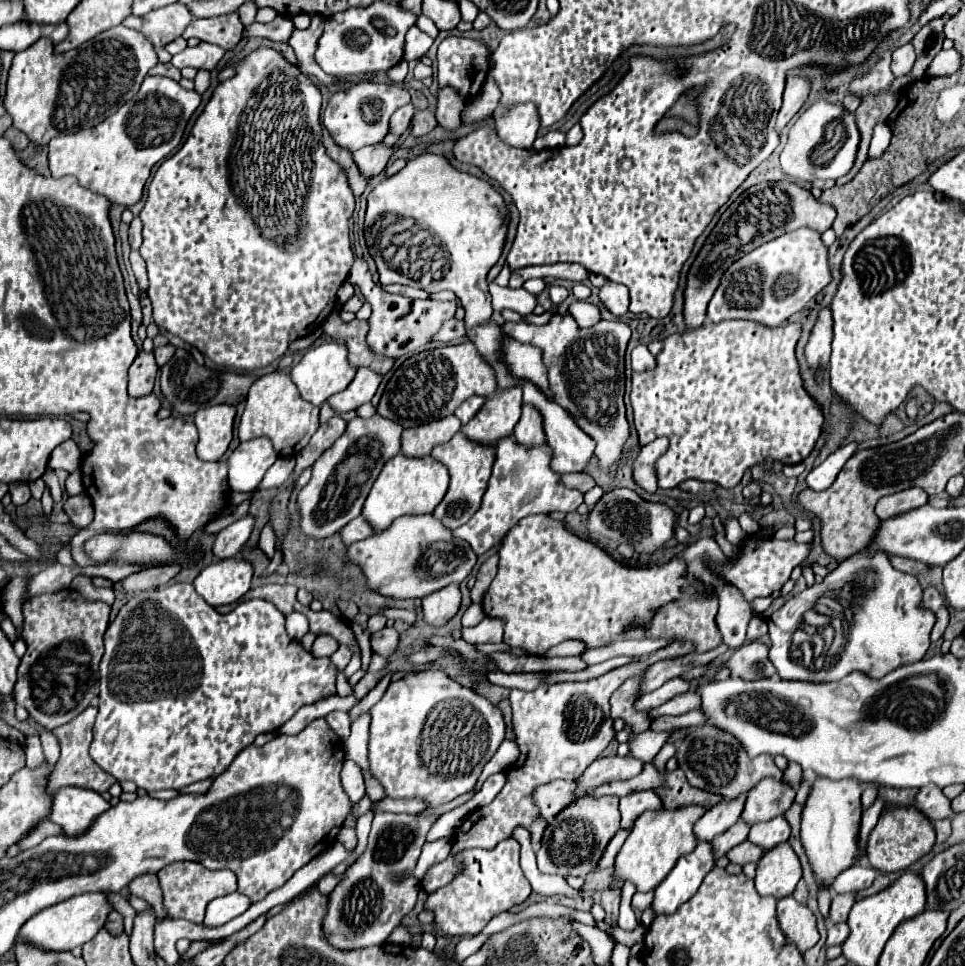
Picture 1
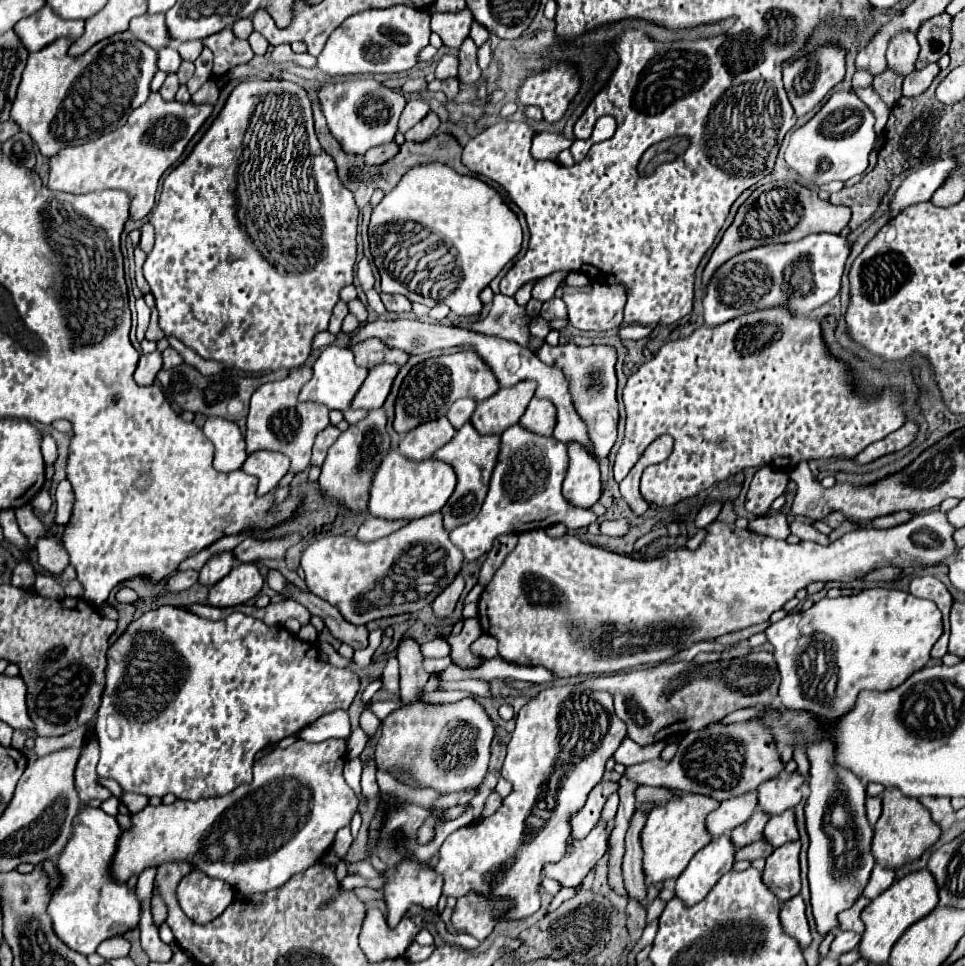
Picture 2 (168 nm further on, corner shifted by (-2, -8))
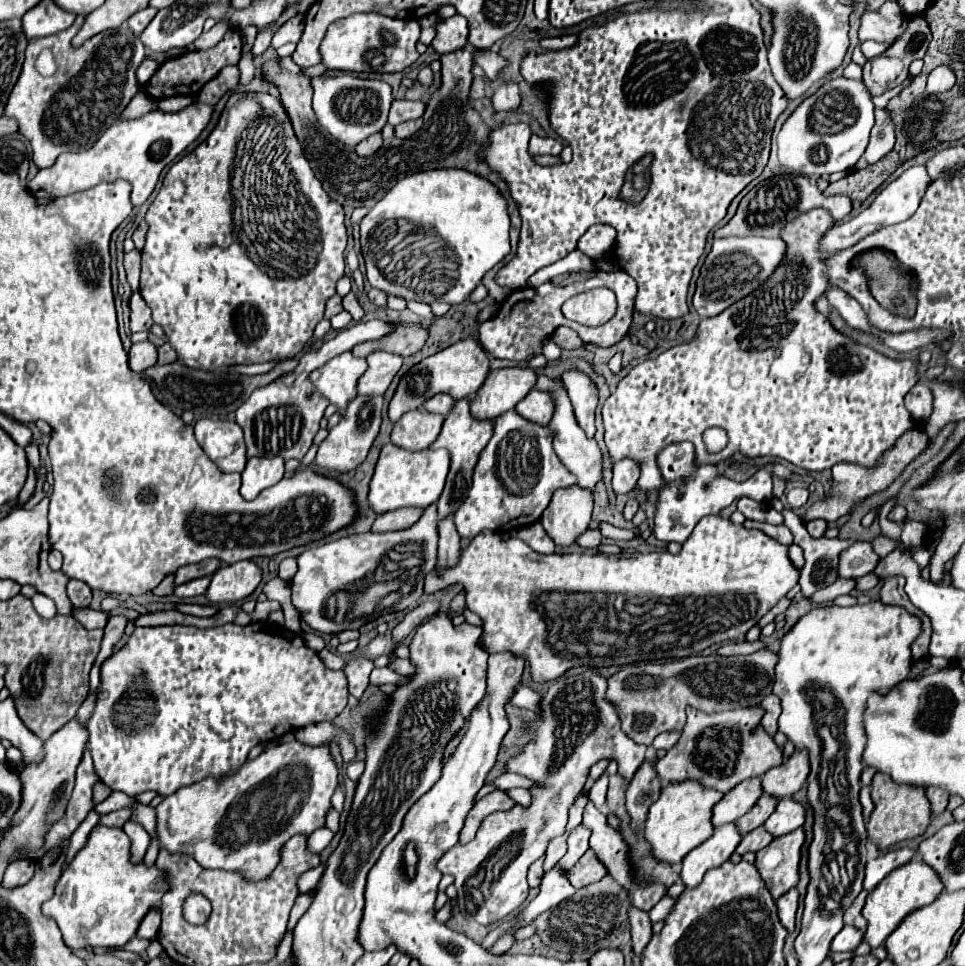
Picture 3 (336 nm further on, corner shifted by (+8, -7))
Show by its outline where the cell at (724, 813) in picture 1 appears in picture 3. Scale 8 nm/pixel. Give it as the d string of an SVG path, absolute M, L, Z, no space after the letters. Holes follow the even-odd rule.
M760 778L744 780L742 784L738 784L738 788L732 788L728 794L724 794L724 798L718 804L714 804L712 826L720 828L724 824L736 822L740 816L744 816L756 804L756 800L760 796L762 796Z

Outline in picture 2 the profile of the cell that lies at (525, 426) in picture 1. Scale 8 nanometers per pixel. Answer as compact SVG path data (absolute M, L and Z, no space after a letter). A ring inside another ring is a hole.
M534 397L526 409L526 413L520 417L520 425L532 433L550 437L552 429L556 425L556 407L550 401Z

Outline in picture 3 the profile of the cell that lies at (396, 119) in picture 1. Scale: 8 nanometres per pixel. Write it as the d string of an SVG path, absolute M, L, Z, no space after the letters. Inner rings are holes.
M394 100L388 116L388 124L396 126L406 120L416 120L424 114L426 104L424 102L410 102L410 100Z

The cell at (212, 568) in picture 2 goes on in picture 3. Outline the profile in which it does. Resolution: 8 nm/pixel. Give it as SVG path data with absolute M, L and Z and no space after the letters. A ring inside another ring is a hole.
M202 576L202 578L194 578L182 586L176 586L174 588L174 594L178 598L190 598L190 596L198 596L198 594L204 594L206 588L210 584L210 576Z

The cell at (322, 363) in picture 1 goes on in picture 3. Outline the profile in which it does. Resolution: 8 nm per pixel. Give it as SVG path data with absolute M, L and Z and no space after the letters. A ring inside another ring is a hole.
M344 352L310 372L308 380L314 384L314 388L338 408L338 412L328 419L328 430L338 424L348 402L356 396L356 382L364 370L366 360L358 360L352 356L352 352Z

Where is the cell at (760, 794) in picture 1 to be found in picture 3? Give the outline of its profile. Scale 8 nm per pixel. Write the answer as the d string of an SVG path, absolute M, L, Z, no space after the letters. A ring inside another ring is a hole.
M794 752L788 760L784 760L780 766L768 770L762 776L762 790L768 796L780 798L792 798L806 782L806 776L810 772L808 756L806 752Z

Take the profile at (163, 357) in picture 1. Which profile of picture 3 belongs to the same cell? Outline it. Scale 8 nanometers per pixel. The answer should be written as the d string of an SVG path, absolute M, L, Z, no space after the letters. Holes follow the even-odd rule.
M164 342L164 344L158 348L158 364L170 364L170 362L174 362L174 360L176 360L174 348L172 348L168 342Z

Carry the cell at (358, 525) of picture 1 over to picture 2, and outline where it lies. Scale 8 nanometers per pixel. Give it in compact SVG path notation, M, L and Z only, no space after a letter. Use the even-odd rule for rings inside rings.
M368 517L364 521L364 525L358 529L356 537L360 541L374 541L374 539L380 539L380 537L386 537L390 535L392 531L398 531L400 527L404 527L408 521L384 521L384 519L376 519L376 517Z

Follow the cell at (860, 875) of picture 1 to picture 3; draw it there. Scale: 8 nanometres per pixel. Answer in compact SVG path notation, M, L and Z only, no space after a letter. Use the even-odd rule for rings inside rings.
M896 848L896 850L882 852L874 860L868 860L866 878L864 878L864 890L868 890L868 892L874 890L892 870L906 864L912 858L912 854L914 854L914 850L910 850L910 848Z

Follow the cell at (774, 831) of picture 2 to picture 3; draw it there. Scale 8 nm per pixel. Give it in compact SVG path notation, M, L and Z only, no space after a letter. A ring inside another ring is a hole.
M786 798L786 800L778 800L776 810L762 826L766 832L770 832L776 838L800 828L802 824L804 824L804 806L794 802L792 798Z

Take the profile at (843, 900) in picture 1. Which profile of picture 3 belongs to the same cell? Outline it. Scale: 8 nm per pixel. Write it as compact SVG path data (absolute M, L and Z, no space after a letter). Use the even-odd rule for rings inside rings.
M862 890L858 896L856 896L856 900L852 902L852 906L844 912L844 924L848 924L848 926L854 926L854 928L858 928L858 930L864 930L866 928L866 920L862 918L862 908L864 908L864 900L866 900L866 890Z

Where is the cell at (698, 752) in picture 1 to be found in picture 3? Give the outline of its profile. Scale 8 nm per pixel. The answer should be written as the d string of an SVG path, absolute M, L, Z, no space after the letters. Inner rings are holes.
M688 708L688 722L680 740L666 752L664 758L654 762L654 770L664 784L696 780L704 788L714 788L722 794L730 792L742 780L766 774L770 768L782 764L782 750L760 726L760 708L740 708L720 714L704 714Z

